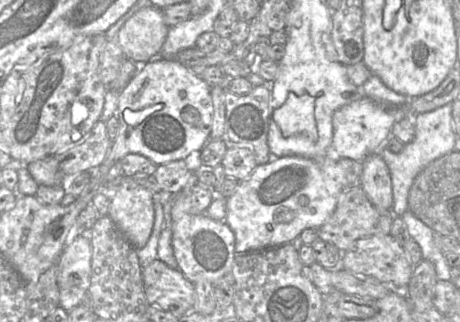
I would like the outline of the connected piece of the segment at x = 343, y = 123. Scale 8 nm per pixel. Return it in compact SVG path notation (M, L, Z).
M371 75L361 86L361 89L366 97L350 102L334 112L332 116L333 138L329 153L333 153L338 158L349 158L362 162L371 154L375 154L376 149L385 145L387 139L391 136L391 129L396 122L404 117L414 117L416 115L410 114L405 108L394 108L407 105L409 100L414 98L394 92L385 86L376 75Z

